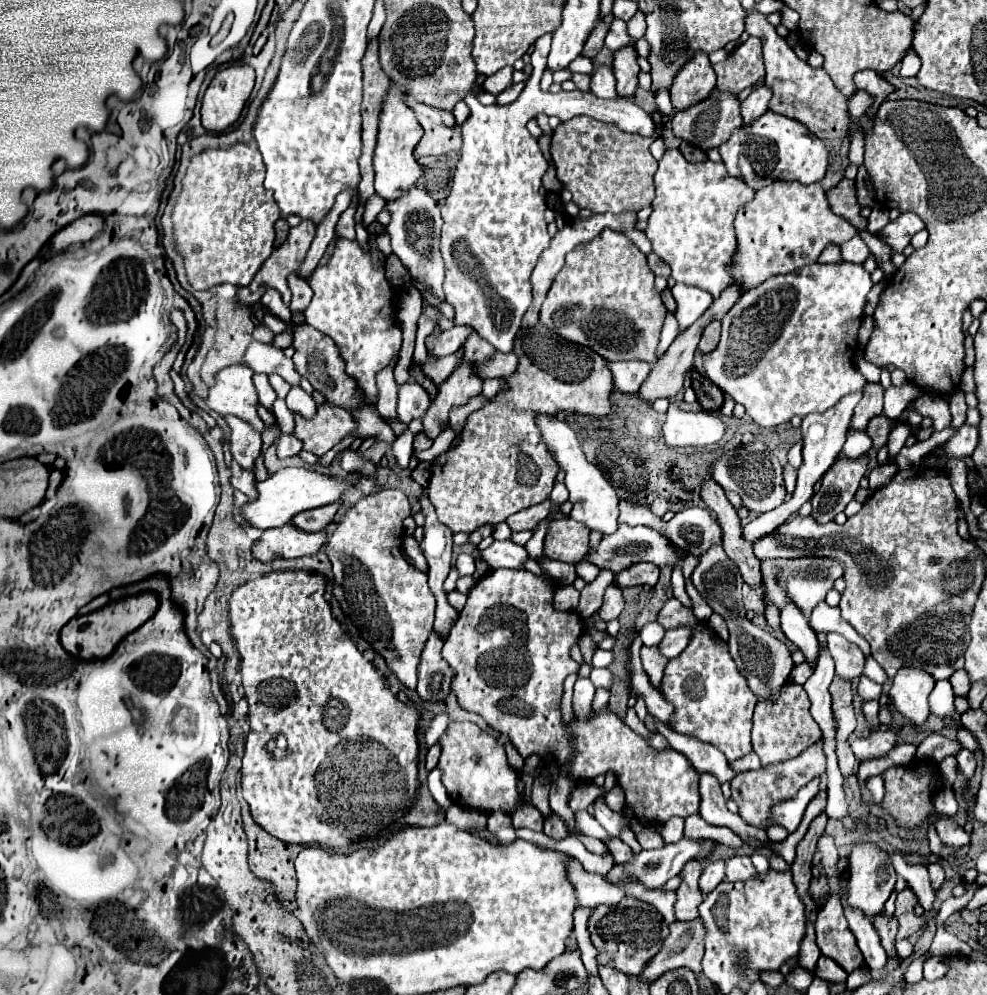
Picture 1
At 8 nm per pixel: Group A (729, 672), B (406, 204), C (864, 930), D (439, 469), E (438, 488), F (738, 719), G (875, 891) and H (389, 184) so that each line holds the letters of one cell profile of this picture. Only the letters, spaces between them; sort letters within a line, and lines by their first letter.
A F
B
C
D E
G
H

